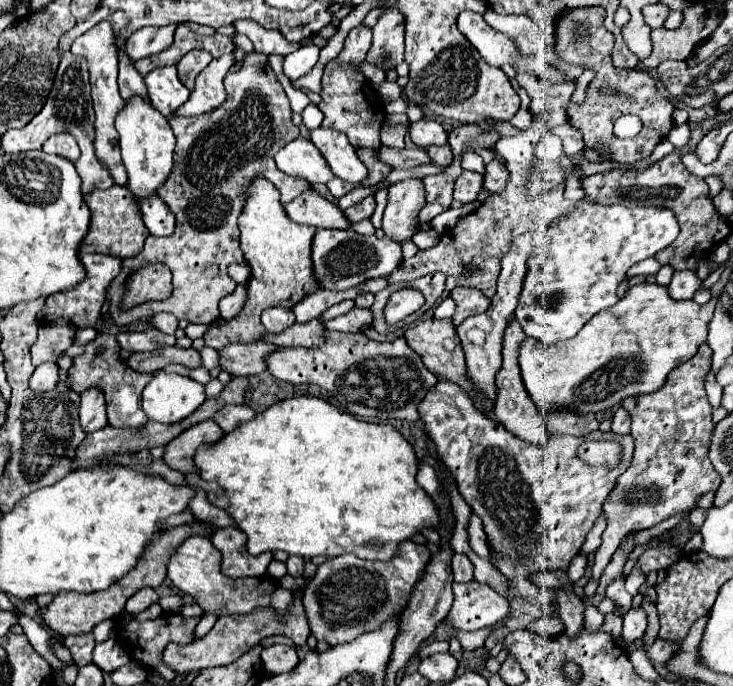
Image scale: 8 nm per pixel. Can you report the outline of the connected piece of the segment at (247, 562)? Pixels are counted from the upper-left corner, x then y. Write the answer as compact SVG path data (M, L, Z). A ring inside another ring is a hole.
M236 527L216 529L212 535L214 547L222 553L222 573L232 579L266 575L266 569L272 561L272 553L252 557L246 549L246 539L248 537Z

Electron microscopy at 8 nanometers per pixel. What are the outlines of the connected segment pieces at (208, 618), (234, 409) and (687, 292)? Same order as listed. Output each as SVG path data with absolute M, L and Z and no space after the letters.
M204 615L202 619L200 619L200 625L194 629L194 641L198 641L198 639L202 639L202 635L206 635L210 629L212 629L212 625L216 623L216 617L214 615Z
M228 405L226 409L220 409L212 419L214 419L226 433L230 433L230 431L236 429L238 425L254 419L256 415L258 415L258 413L256 413L254 409L250 409L250 407L246 407L246 405L232 405L232 407Z
M676 271L672 277L672 283L668 285L670 297L674 299L692 299L696 289L700 289L702 281L694 271Z

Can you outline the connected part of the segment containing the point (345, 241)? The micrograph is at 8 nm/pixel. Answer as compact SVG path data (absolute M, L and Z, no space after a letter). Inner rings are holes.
M318 229L312 241L312 261L318 283L322 289L344 291L364 283L366 279L384 277L392 273L398 263L402 261L402 247L394 239L378 239L378 237L364 237L354 231L338 231L338 229ZM392 263L392 265L386 265Z

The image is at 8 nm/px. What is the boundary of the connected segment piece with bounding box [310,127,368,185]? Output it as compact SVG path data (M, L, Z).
M312 129L310 141L322 151L332 173L352 185L360 185L368 177L366 165L356 157L356 149L348 143L346 135L334 129Z

